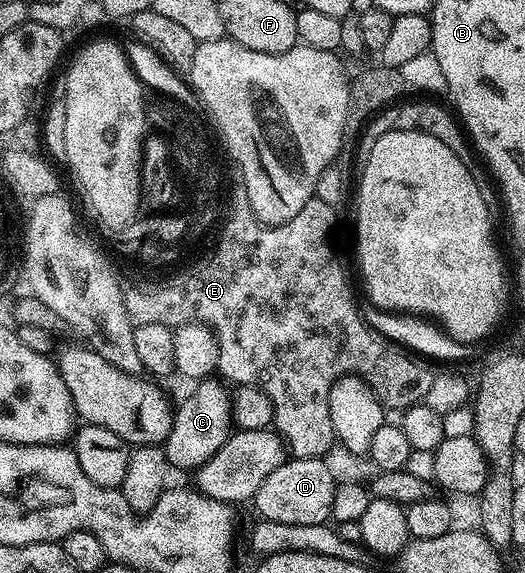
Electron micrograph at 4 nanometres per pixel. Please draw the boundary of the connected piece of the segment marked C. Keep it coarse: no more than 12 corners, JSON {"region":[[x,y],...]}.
{"region":[[215,378],[174,409],[162,450],[172,469],[209,462],[233,431]]}

